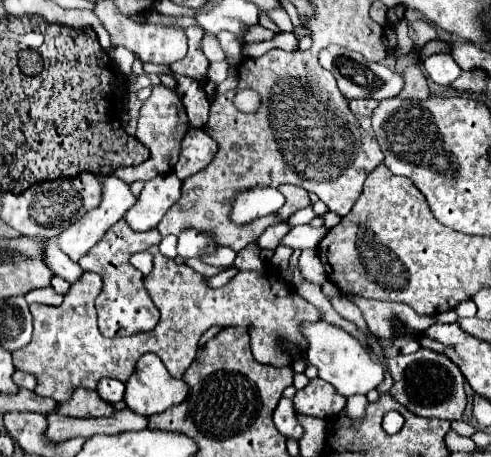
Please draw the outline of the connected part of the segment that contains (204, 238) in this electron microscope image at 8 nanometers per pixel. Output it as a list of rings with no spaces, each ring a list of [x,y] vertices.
[[[184,228],[178,234],[178,256],[188,260],[188,258],[202,258],[204,254],[214,254],[218,248],[218,240],[202,230],[194,228]]]

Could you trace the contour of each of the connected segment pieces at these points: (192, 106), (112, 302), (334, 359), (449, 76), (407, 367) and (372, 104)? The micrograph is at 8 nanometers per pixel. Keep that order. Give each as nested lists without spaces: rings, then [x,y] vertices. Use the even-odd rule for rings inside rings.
[[[180,74],[171,75],[178,80],[178,96],[184,102],[190,122],[196,128],[204,128],[204,124],[208,122],[208,110],[211,107],[211,101],[208,100],[206,92],[202,90],[200,82],[196,82],[194,78],[188,78]]]
[[[124,220],[116,222],[114,228],[110,228],[100,242],[90,248],[90,252],[79,260],[79,265],[85,272],[98,272],[104,278],[104,290],[96,298],[96,310],[98,310],[98,326],[100,332],[108,338],[114,336],[130,336],[138,332],[148,332],[158,324],[158,308],[150,300],[148,292],[142,288],[142,272],[136,270],[128,260],[138,250],[148,250],[154,244],[160,244],[160,236],[156,230],[150,232],[132,232]]]
[[[324,320],[316,324],[304,324],[304,334],[308,338],[308,356],[306,360],[314,364],[320,372],[320,378],[330,382],[342,396],[352,396],[352,394],[366,394],[372,388],[378,388],[378,384],[384,380],[384,368],[370,356],[370,352],[350,336],[346,330],[328,324]]]
[[[434,54],[434,56],[426,58],[424,68],[436,84],[444,84],[444,86],[452,84],[462,72],[450,54]]]
[[[420,348],[420,352],[408,356],[386,358],[386,370],[394,378],[390,396],[402,406],[406,406],[410,412],[424,418],[444,418],[444,420],[458,420],[462,416],[466,408],[464,374],[448,356],[430,348]]]
[[[352,100],[350,102],[350,110],[354,114],[362,114],[362,116],[372,116],[372,110],[378,106],[376,100]]]

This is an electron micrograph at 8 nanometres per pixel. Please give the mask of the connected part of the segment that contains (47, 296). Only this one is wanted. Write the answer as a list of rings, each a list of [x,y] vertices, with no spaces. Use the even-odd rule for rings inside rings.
[[[42,288],[42,290],[32,290],[26,294],[28,304],[46,304],[46,306],[60,306],[62,304],[60,294],[54,292],[54,288]]]

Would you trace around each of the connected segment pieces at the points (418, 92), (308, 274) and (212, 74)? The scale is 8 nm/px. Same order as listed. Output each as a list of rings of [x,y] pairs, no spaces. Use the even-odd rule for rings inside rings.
[[[412,64],[404,70],[404,80],[406,80],[406,88],[404,88],[404,92],[400,92],[400,96],[416,98],[416,100],[422,100],[422,98],[430,96],[426,76],[424,76],[424,72],[418,64]]]
[[[302,250],[298,264],[300,264],[300,272],[304,274],[306,280],[310,280],[314,284],[324,284],[328,280],[316,250]]]
[[[222,60],[222,62],[212,62],[212,64],[210,64],[210,68],[208,68],[208,78],[210,78],[212,82],[220,84],[220,82],[226,80],[226,76],[228,76],[228,62],[226,62],[226,60]]]

